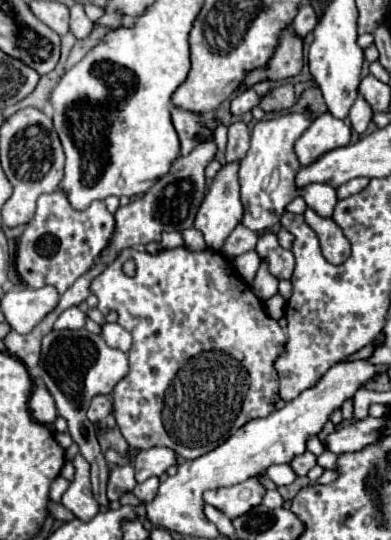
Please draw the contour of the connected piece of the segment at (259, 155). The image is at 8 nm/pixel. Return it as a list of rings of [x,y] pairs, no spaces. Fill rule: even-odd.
[[[308,112],[304,114],[286,114],[276,120],[258,122],[252,130],[252,142],[248,154],[240,160],[238,180],[240,180],[240,194],[244,204],[244,218],[242,224],[252,232],[264,232],[276,226],[286,212],[286,206],[296,198],[302,196],[310,208],[314,208],[322,216],[332,216],[334,204],[338,200],[336,188],[322,186],[318,182],[306,186],[306,190],[298,190],[294,186],[294,174],[298,174],[298,158],[294,154],[294,142],[304,134],[310,126]]]

